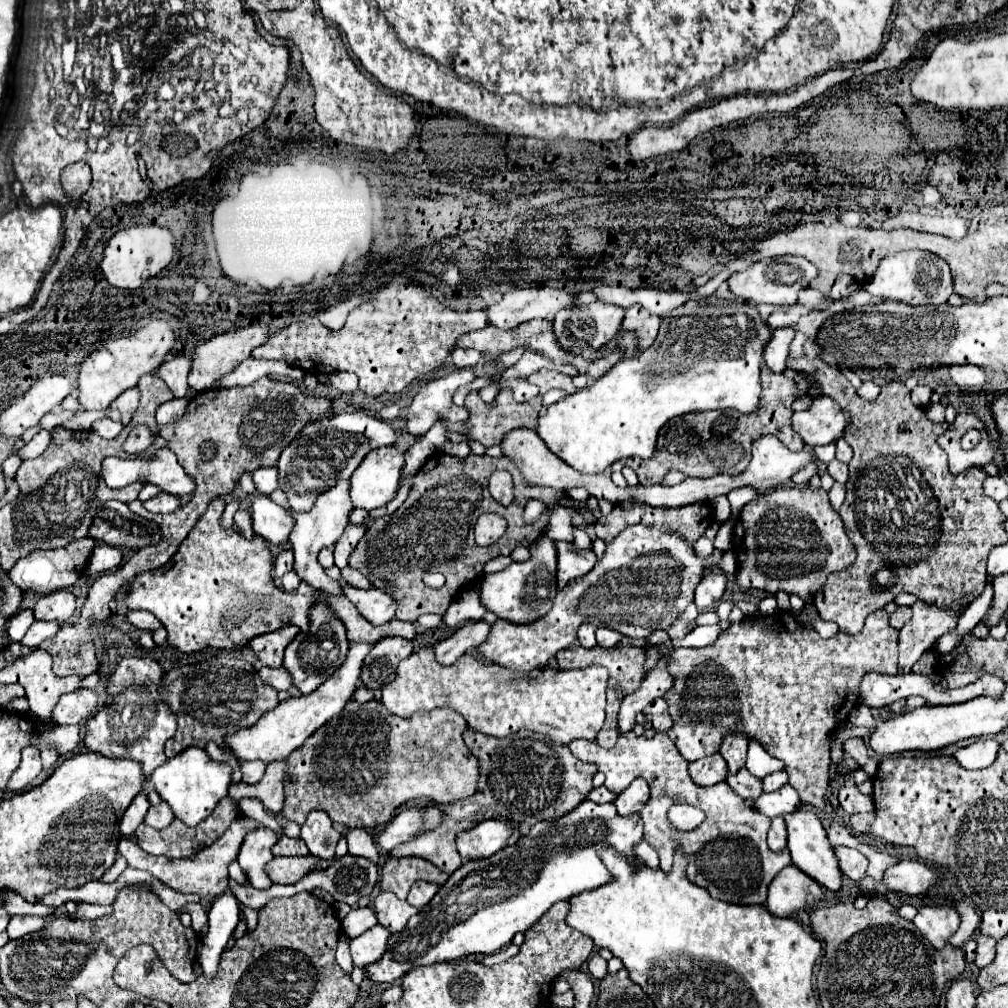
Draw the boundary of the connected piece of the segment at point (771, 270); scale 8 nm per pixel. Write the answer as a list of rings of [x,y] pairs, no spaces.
[[[773,257],[763,259],[751,267],[747,267],[741,273],[733,273],[727,279],[729,291],[745,301],[751,303],[771,303],[771,305],[795,305],[797,293],[809,285],[809,281],[817,275],[817,269],[801,257]]]

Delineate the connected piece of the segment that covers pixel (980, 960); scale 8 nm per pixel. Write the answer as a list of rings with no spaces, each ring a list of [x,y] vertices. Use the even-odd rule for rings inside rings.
[[[985,935],[977,937],[977,955],[975,955],[975,965],[979,969],[987,967],[995,959],[995,939],[989,939]]]

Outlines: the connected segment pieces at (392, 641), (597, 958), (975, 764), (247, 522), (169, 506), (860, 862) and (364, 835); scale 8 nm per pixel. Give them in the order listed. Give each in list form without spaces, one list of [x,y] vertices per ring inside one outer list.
[[[385,637],[373,645],[363,661],[361,683],[373,691],[381,689],[385,683],[395,679],[395,669],[399,661],[413,653],[413,643],[401,637]]]
[[[593,955],[588,961],[588,969],[595,979],[601,980],[607,975],[607,961],[601,955]]]
[[[977,739],[973,745],[959,749],[953,757],[965,769],[985,769],[995,761],[997,749],[999,743],[995,739]]]
[[[237,511],[235,513],[235,523],[233,523],[233,529],[243,535],[245,539],[251,539],[253,537],[253,529],[251,529],[251,515],[247,511]]]
[[[159,493],[157,497],[153,497],[153,499],[149,499],[149,501],[143,503],[143,507],[147,511],[151,511],[151,513],[171,513],[179,505],[181,503],[179,503],[179,499],[175,495],[165,495],[165,493]]]
[[[835,847],[835,853],[837,853],[837,859],[839,859],[841,871],[849,879],[861,881],[865,877],[869,861],[867,861],[867,857],[863,853],[859,853],[857,849],[851,849],[851,847]]]
[[[347,829],[347,831],[343,831],[343,835],[347,839],[351,855],[367,857],[367,859],[371,859],[375,863],[381,859],[381,851],[373,843],[373,837],[371,837],[369,831],[365,831],[365,829]]]

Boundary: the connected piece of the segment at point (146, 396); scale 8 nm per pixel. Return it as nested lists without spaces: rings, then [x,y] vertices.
[[[143,375],[137,383],[137,387],[141,391],[141,401],[139,401],[137,413],[133,417],[133,425],[147,425],[153,431],[153,443],[143,453],[139,453],[137,457],[149,459],[149,455],[153,455],[153,451],[157,451],[157,447],[167,447],[163,437],[159,437],[159,425],[155,423],[155,409],[161,403],[171,401],[173,393],[155,375]]]

